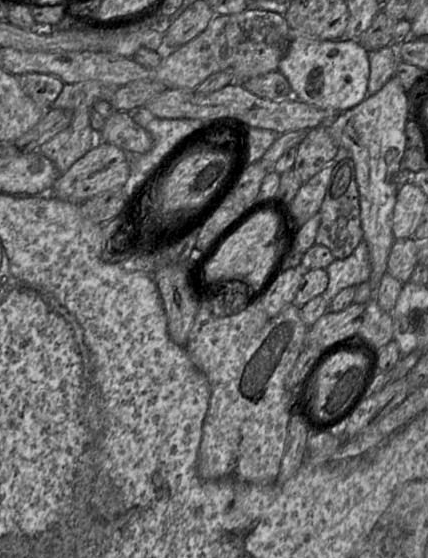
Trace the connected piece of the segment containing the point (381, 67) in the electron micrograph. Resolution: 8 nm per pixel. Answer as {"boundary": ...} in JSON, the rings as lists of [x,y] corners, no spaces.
{"boundary":[[[388,45],[379,50],[368,52],[369,79],[367,96],[377,93],[394,76],[400,59],[397,46]]]}

